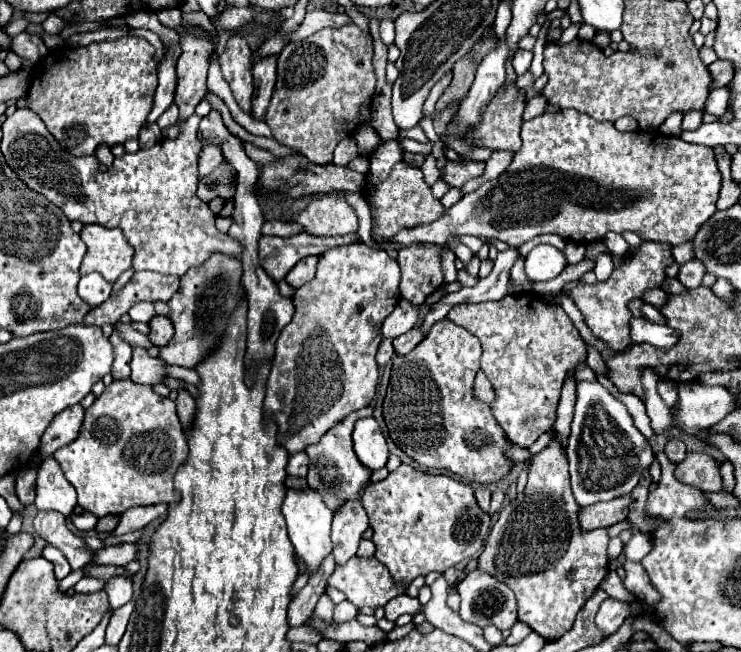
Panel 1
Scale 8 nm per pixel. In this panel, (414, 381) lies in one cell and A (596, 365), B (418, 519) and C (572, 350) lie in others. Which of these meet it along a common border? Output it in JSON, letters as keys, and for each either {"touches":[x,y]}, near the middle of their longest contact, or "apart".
{"A":"apart","B":{"touches":[427,469]},"C":{"touches":[470,333]}}

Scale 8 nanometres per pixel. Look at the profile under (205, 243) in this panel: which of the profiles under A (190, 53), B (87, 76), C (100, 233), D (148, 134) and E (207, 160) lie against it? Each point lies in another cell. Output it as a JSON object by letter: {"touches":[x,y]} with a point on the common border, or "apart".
{"A":{"touches":[186,119]},"B":{"touches":[56,139]},"C":{"touches":[122,235]},"D":{"touches":[153,145]},"E":{"touches":[197,162]}}

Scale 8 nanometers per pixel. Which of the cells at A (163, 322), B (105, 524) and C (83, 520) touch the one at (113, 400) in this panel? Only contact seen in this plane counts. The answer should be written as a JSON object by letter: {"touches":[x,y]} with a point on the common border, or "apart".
{"A":"apart","B":{"touches":[108,514]},"C":{"touches":[92,514]}}

